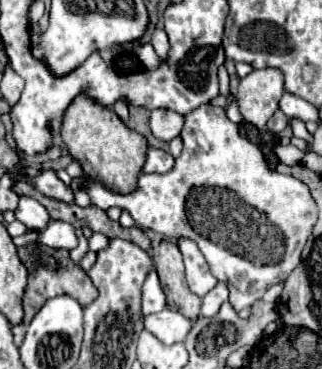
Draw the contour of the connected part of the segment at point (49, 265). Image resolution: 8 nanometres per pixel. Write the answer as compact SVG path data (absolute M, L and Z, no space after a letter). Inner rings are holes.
M29 243L17 249L19 259L23 261L23 265L29 271L29 285L25 289L25 297L23 297L23 309L25 309L25 317L23 317L23 325L29 325L33 315L43 307L43 303L51 297L57 295L69 295L73 299L77 299L83 307L87 307L89 303L95 301L97 297L97 289L93 285L93 281L87 277L87 273L71 261L69 251L67 249L53 249L41 243Z

